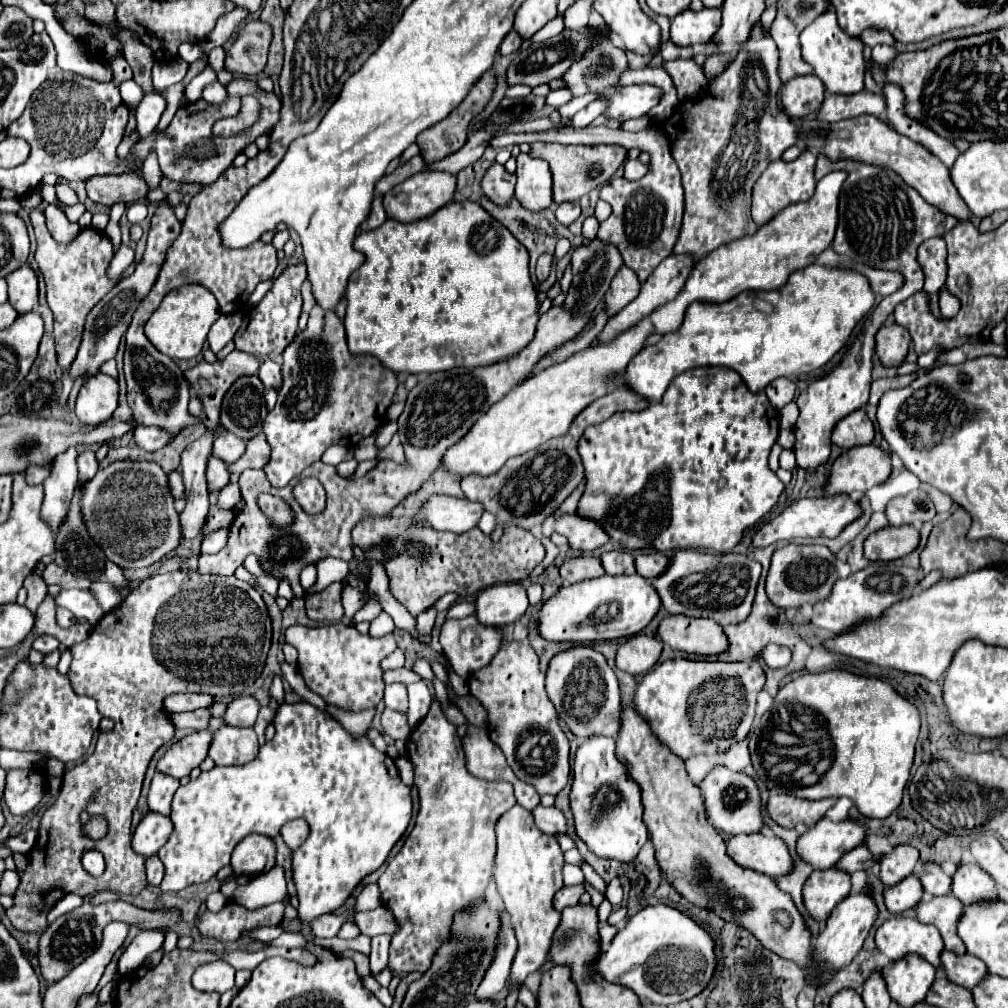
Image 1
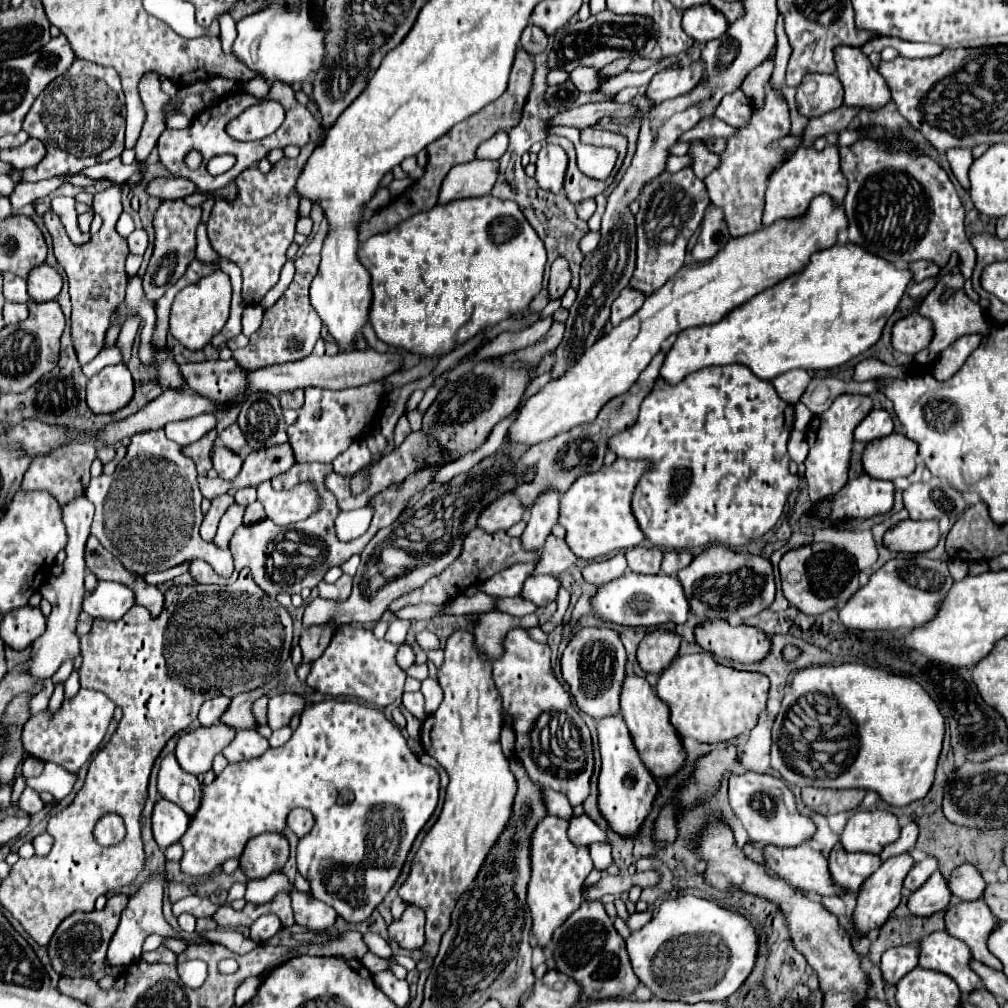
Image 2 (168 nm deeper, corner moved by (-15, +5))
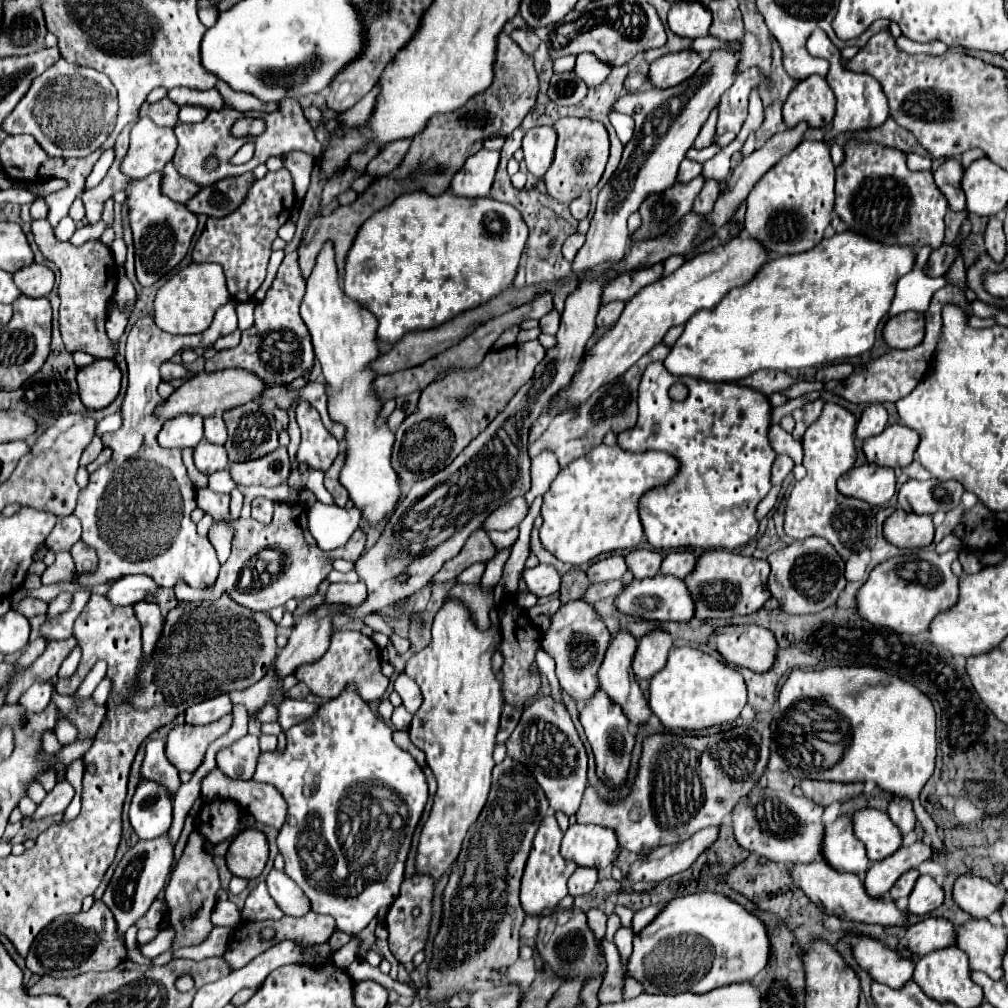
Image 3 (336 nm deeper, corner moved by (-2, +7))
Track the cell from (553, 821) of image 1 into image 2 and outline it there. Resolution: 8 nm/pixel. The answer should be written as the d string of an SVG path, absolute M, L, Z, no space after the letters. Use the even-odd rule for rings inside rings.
M581 815L569 821L569 839L573 845L589 847L593 843L607 843L607 833L593 819Z

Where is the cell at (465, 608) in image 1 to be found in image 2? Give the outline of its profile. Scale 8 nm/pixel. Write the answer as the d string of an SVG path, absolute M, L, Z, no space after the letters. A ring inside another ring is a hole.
M515 597L515 599L499 599L499 609L509 613L509 615L527 615L527 613L535 613L537 605L533 605L531 601L523 599L523 597Z

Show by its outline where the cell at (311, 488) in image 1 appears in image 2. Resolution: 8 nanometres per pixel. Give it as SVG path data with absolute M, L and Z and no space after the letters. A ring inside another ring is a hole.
M265 481L257 487L257 499L265 507L267 517L281 527L307 519L315 507L319 507L317 493L311 489L311 485L305 483L291 491L275 491L271 483Z

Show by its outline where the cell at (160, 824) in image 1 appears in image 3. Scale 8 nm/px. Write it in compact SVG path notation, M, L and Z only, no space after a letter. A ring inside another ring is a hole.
M140 781L130 805L130 823L140 839L156 839L170 829L172 799L162 785Z

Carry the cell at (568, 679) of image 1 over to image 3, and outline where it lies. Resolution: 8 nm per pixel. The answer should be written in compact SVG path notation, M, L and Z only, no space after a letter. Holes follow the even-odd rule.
M570 601L568 605L560 607L552 615L552 625L548 633L542 637L542 649L556 661L556 677L560 681L560 687L580 705L590 701L600 689L598 669L608 645L610 633L604 621L594 611L594 607L584 601Z

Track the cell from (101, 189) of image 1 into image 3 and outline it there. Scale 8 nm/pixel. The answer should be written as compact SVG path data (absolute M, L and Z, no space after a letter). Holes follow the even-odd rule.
M168 163L164 167L162 173L162 185L160 185L162 193L166 193L166 197L170 197L172 201L178 203L186 203L190 197L194 197L198 193L198 185L194 185L190 179L184 179L178 175L178 171L174 169L172 163Z

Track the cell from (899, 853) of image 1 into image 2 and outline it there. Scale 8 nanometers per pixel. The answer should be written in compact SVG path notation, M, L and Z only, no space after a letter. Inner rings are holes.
M927 857L927 859L915 863L915 867L905 877L905 889L909 893L917 891L935 871L937 871L937 859L935 857Z

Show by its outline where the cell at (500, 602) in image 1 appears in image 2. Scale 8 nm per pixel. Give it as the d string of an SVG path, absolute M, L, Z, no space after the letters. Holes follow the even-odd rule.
M531 575L523 585L523 597L533 601L537 607L547 605L557 597L561 581L555 575Z

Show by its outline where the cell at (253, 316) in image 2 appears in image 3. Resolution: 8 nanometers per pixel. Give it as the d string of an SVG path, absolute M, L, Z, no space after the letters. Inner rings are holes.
M244 301L244 303L236 303L236 313L238 313L238 329L246 331L252 327L254 323L254 301Z

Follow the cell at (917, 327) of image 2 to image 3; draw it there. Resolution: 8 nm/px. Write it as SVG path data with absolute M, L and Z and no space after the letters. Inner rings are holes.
M906 311L886 321L882 339L892 349L912 349L924 339L924 313Z

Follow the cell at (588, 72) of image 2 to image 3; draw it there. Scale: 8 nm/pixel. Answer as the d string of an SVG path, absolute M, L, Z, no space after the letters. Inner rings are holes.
M582 53L576 57L576 67L574 73L578 79L586 81L586 87L598 87L606 81L606 77L610 75L612 67L606 67L604 61L598 61L594 55L590 53Z

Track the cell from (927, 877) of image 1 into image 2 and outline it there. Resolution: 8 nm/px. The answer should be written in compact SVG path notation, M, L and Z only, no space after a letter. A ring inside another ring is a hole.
M971 863L961 865L959 869L953 871L951 879L949 879L949 889L951 893L961 899L961 901L975 901L983 897L985 891L985 879L981 877L979 869Z

